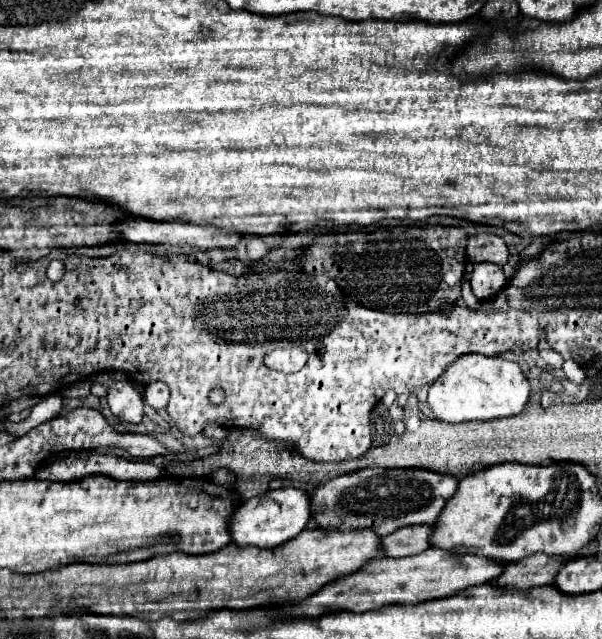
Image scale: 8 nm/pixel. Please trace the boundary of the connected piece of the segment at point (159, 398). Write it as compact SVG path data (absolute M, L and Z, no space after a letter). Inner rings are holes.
M151 382L147 388L145 388L145 400L149 406L153 406L155 410L159 408L165 408L167 402L169 402L169 388L165 382Z

